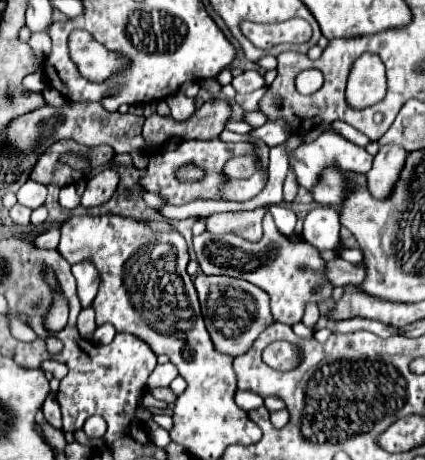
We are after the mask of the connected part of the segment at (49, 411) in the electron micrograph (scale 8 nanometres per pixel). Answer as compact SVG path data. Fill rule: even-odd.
M50 393L50 395L46 397L42 411L44 411L44 417L46 417L46 421L48 421L50 425L54 425L54 427L58 427L58 429L62 427L62 421L60 421L60 405L58 405L58 401L56 401L56 393Z

